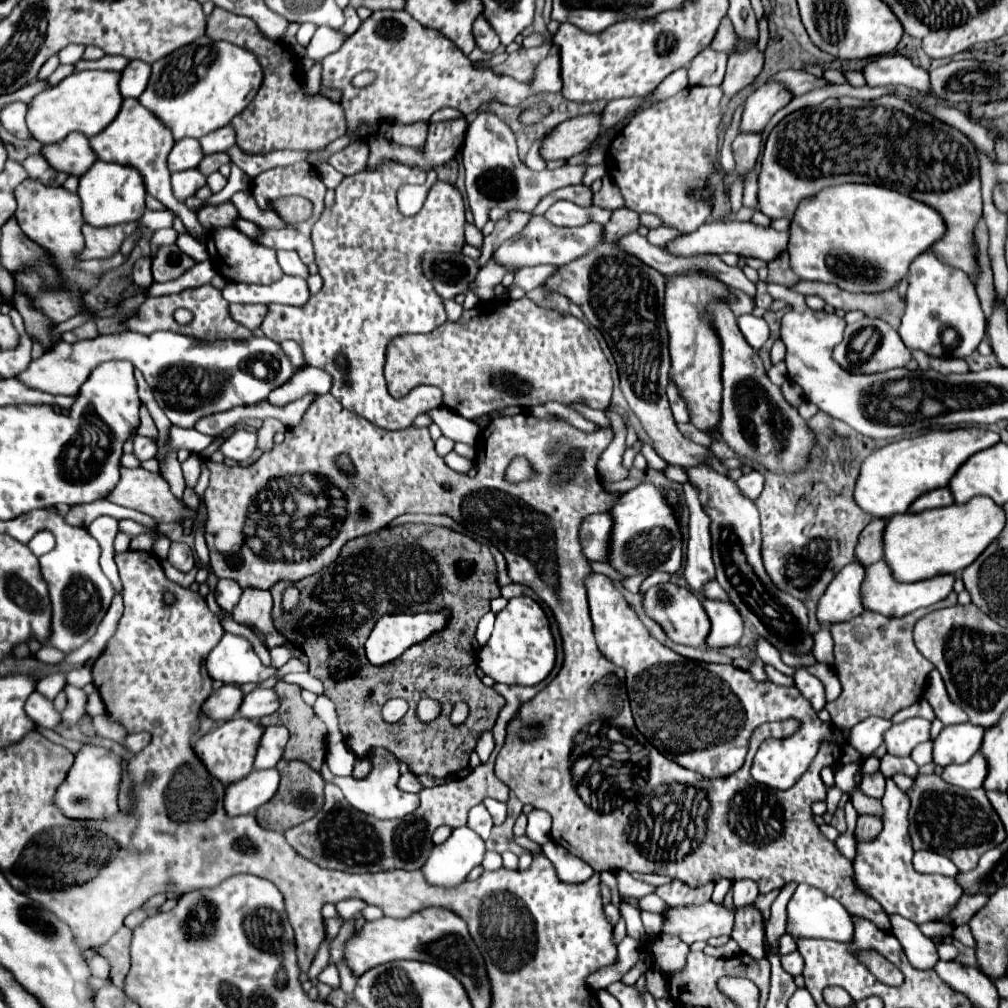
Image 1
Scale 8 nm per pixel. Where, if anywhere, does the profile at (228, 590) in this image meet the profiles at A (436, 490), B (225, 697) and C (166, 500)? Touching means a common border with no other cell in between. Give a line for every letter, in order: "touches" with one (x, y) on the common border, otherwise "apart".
A: touches (234, 580)
B: apart
C: apart

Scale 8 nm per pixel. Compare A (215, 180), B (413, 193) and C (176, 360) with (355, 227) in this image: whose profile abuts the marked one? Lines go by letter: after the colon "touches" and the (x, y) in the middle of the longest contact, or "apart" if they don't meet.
A: apart
B: touches (424, 199)
C: touches (272, 339)

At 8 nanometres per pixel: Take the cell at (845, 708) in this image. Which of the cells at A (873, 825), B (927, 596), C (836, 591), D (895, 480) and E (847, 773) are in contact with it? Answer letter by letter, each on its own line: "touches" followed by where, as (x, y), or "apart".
A: apart
B: touches (896, 616)
C: touches (847, 620)
D: apart
E: apart

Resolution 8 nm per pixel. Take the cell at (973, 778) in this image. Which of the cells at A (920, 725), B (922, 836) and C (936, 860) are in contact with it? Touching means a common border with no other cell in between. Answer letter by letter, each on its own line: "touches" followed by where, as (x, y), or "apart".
A: apart
B: touches (958, 786)
C: apart

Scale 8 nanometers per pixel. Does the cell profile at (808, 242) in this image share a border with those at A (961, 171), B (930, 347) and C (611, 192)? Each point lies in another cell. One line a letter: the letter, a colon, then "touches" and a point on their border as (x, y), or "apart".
A: touches (888, 188)
B: touches (914, 259)
C: apart

